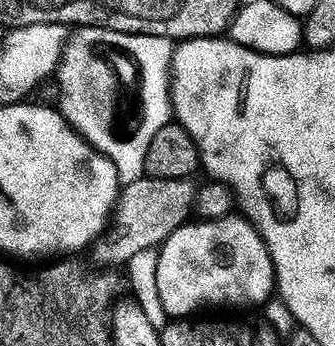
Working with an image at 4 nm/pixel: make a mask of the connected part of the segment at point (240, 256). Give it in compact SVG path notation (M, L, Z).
M230 214L228 216L221 216L218 220L206 220L204 218L198 219L194 222L186 222L178 226L174 232L170 234L166 240L159 246L157 252L157 269L155 270L155 286L159 286L159 302L163 304L163 310L165 311L166 317L169 318L189 318L197 312L200 308L221 308L226 304L229 308L253 308L264 305L266 301L274 295L275 292L275 277L273 274L273 259L271 254L267 250L267 246L263 242L263 238L257 229L249 223L248 220L242 218L237 214Z

